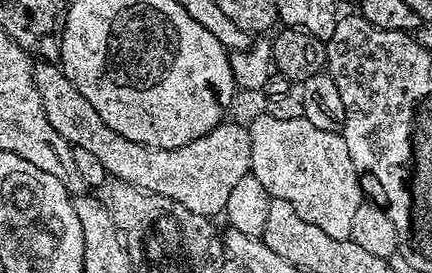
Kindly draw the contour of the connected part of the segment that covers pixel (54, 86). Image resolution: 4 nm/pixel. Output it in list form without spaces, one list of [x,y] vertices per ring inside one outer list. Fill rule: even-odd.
[[[38,61],[34,63],[34,83],[38,86],[38,92],[42,94],[44,101],[44,113],[48,117],[48,125],[64,137],[73,148],[88,149],[97,156],[111,180],[128,185],[136,185],[140,189],[148,189],[148,193],[160,193],[160,197],[168,197],[168,201],[176,201],[184,205],[184,209],[192,209],[192,213],[200,213],[207,217],[221,216],[228,205],[228,197],[232,189],[245,175],[250,174],[252,165],[252,141],[250,140],[250,128],[231,121],[223,121],[217,127],[212,128],[204,137],[196,141],[188,141],[188,145],[180,145],[176,149],[160,149],[140,145],[136,141],[128,141],[128,137],[120,137],[116,129],[108,129],[104,125],[104,117],[92,109],[88,97],[68,81],[68,77],[62,72],[61,66],[54,61]]]

